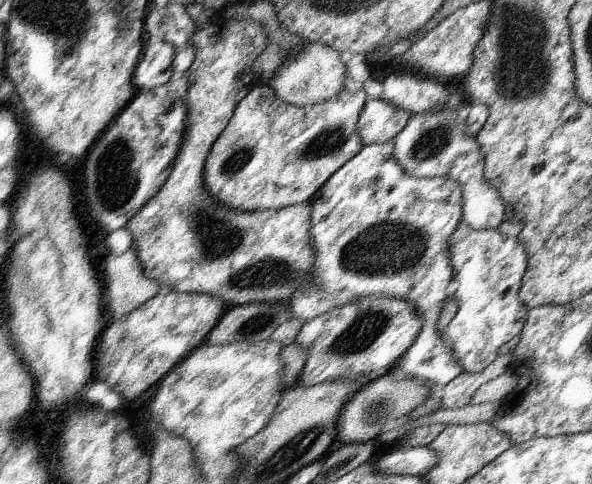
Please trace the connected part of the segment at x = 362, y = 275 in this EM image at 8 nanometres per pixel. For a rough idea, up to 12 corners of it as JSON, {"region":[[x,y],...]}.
{"region":[[364,145],[310,197],[309,320],[411,301],[432,337],[461,217],[447,177]]}

